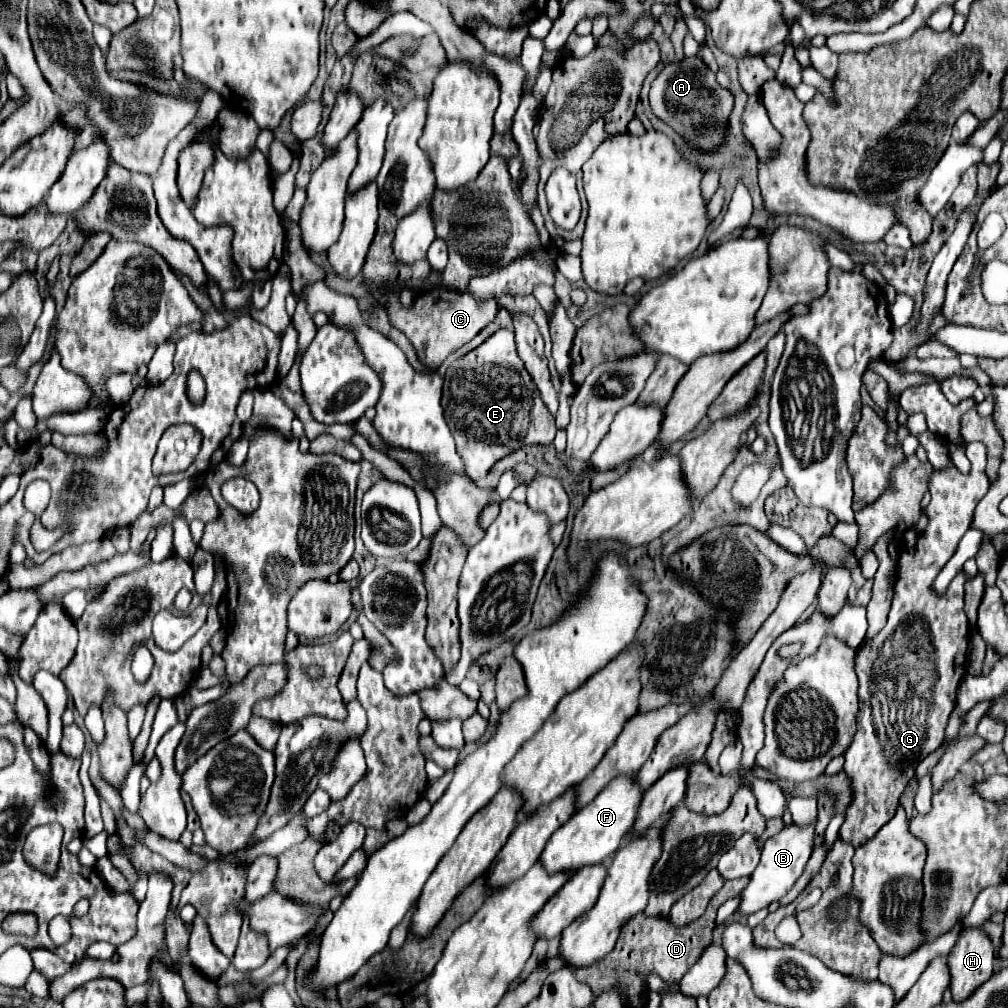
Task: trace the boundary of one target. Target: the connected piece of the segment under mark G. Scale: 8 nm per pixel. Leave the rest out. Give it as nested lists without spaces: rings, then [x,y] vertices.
[[[969,443],[967,459],[971,461],[971,471],[967,475],[959,473],[953,465],[945,469],[935,469],[929,477],[931,503],[921,513],[921,523],[917,525],[915,541],[903,541],[901,553],[895,567],[895,585],[891,609],[885,627],[871,639],[867,639],[855,651],[855,673],[859,677],[859,713],[857,713],[857,733],[849,751],[845,751],[845,773],[851,777],[853,803],[845,811],[845,823],[839,831],[839,839],[859,847],[867,843],[885,823],[889,823],[897,811],[899,797],[907,789],[909,781],[915,777],[915,767],[921,759],[933,753],[941,741],[947,727],[947,719],[955,707],[957,687],[965,675],[967,647],[969,647],[969,623],[963,611],[963,585],[967,581],[965,573],[949,583],[945,593],[937,593],[931,585],[943,565],[955,555],[957,543],[973,523],[973,511],[979,499],[989,489],[989,479],[985,475],[985,445]]]

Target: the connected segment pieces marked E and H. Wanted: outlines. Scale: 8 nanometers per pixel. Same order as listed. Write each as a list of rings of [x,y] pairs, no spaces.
[[[499,329],[493,339],[487,339],[483,347],[467,353],[465,359],[479,363],[481,367],[475,371],[451,371],[457,385],[461,385],[463,403],[443,403],[443,409],[457,443],[457,451],[465,459],[467,475],[477,481],[485,477],[499,459],[525,445],[551,445],[555,439],[555,417],[547,411],[539,389],[517,357],[511,331]]]
[[[965,927],[949,953],[951,993],[955,1001],[965,1001],[981,983],[993,975],[995,945],[981,927]]]

